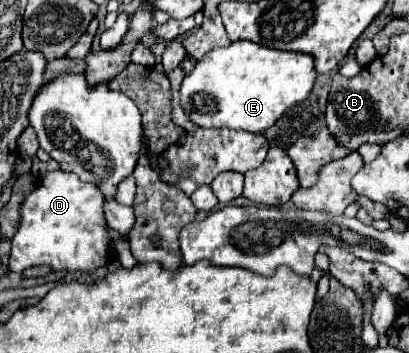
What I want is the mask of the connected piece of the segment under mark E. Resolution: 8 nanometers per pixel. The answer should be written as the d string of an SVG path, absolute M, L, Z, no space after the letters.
M236 41L202 57L180 87L186 115L200 127L230 127L262 133L272 127L292 105L304 101L316 81L310 55L296 51L274 51L258 43Z

